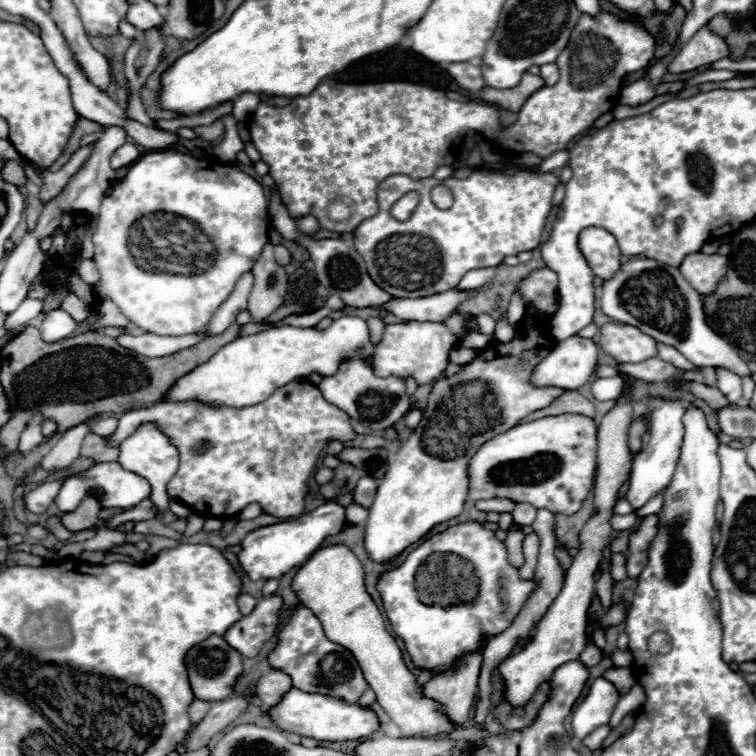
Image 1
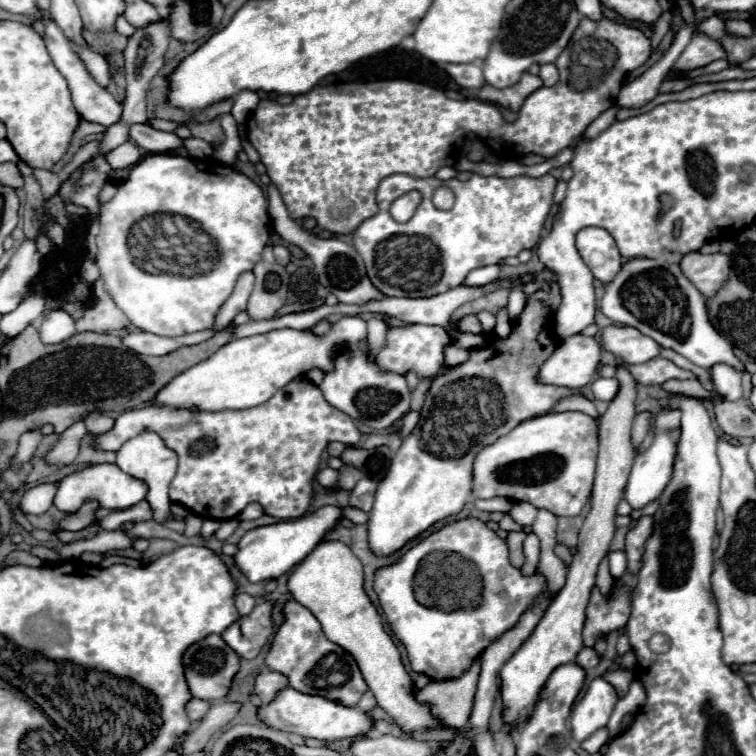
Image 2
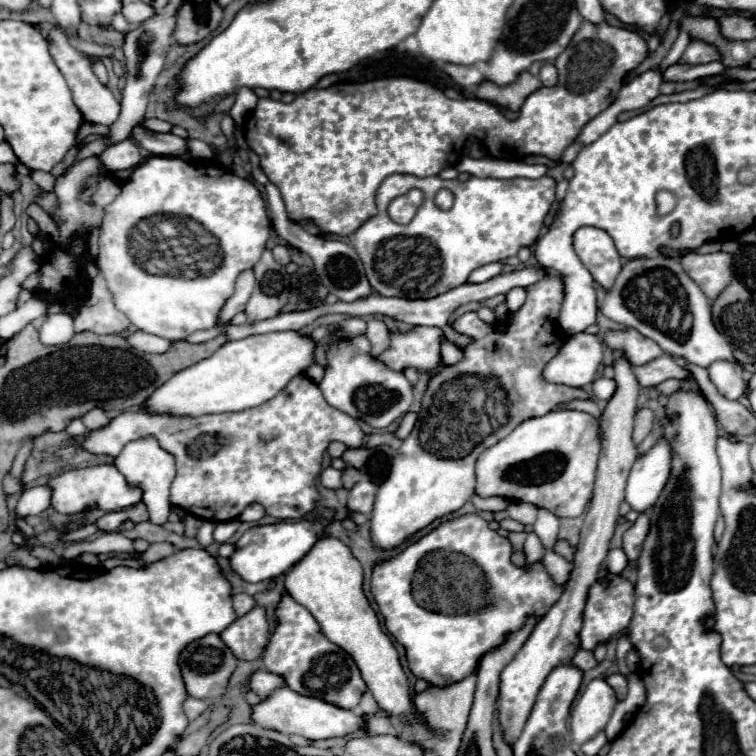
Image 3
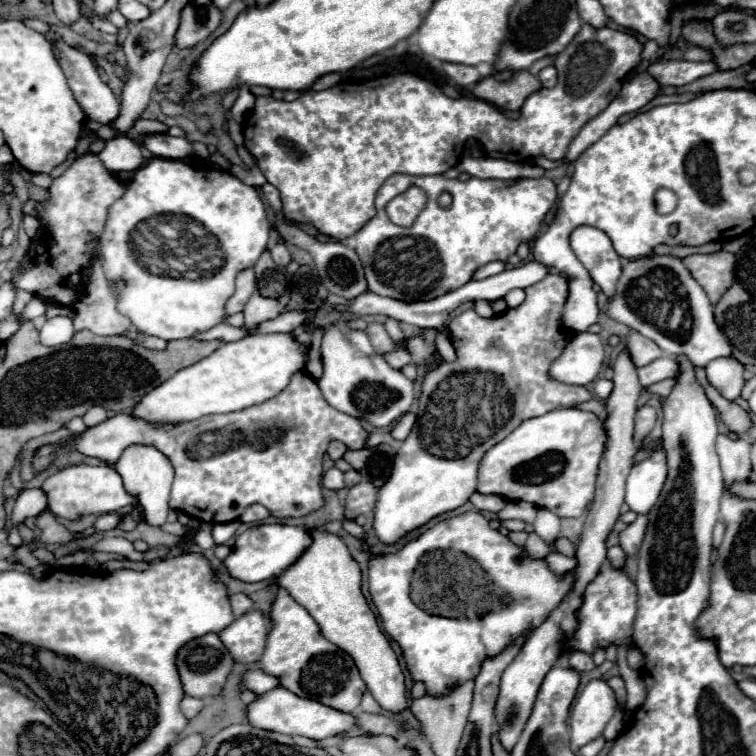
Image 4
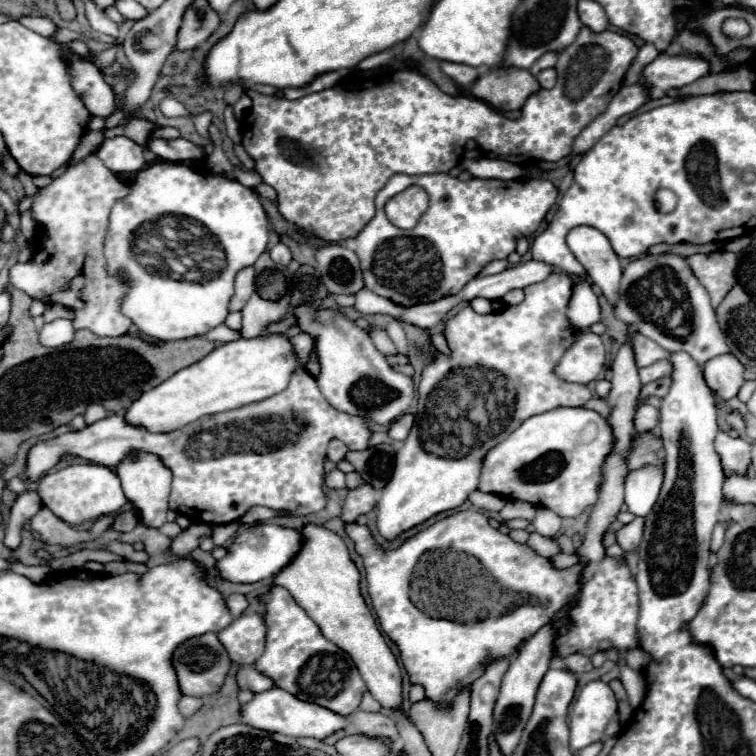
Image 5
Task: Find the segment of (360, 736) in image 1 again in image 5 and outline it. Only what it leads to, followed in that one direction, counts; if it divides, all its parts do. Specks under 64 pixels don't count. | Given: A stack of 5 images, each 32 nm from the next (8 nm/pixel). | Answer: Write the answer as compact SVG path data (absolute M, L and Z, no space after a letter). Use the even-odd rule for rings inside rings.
M270 688L266 692L260 692L254 696L252 702L244 704L242 708L242 720L244 724L250 724L254 728L266 730L266 732L278 732L286 736L310 736L324 740L326 736L342 730L348 726L348 716L340 716L328 708L320 708L318 704L300 700L292 696L290 692L284 692L282 688Z

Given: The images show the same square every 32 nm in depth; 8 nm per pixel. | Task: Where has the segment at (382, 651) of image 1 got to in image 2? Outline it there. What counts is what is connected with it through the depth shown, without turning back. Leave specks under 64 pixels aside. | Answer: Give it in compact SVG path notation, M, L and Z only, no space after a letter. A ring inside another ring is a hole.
M320 542L302 564L298 564L288 580L288 588L296 602L306 606L322 624L328 640L348 650L374 692L378 706L400 726L404 734L416 730L438 730L444 724L432 714L430 706L416 700L416 688L406 672L398 646L384 630L384 622L364 592L364 572L360 560L342 542Z

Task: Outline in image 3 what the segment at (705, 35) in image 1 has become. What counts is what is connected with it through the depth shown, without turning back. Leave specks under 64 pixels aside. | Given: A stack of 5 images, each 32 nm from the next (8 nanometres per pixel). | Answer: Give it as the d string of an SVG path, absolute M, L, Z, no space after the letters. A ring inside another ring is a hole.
M692 40L688 44L688 48L684 50L678 64L706 64L706 62L712 62L718 58L720 58L718 48L714 48L712 44L704 42L704 40Z

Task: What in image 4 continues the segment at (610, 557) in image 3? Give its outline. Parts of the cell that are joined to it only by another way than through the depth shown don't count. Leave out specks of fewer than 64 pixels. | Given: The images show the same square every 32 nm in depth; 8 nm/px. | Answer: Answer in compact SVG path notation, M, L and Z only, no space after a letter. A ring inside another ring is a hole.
M614 546L614 548L608 548L607 559L615 569L622 568L626 562L626 554L622 552L620 546Z

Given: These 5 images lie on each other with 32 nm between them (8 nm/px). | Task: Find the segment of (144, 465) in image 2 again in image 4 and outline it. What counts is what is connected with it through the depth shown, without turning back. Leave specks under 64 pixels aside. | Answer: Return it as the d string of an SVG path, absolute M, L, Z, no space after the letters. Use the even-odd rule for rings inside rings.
M132 444L128 446L120 460L116 460L116 470L124 478L124 486L130 494L138 498L138 504L144 508L144 520L152 526L162 526L168 516L168 498L170 498L170 486L174 480L174 468L168 456L164 456L160 450L156 450L152 444Z

